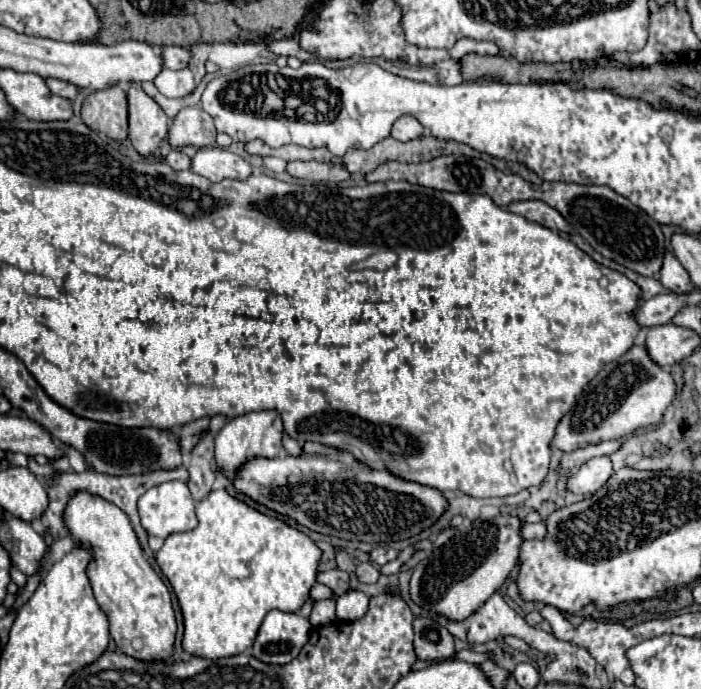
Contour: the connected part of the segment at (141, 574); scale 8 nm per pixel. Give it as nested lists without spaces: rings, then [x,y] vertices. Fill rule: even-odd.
[[[77,490],[65,506],[63,524],[69,530],[69,536],[73,538],[73,542],[77,546],[93,552],[93,558],[87,566],[87,576],[89,576],[95,600],[99,602],[101,610],[107,614],[109,632],[111,632],[111,638],[115,640],[115,644],[119,646],[119,650],[133,658],[139,658],[139,660],[171,660],[175,630],[177,630],[175,612],[171,608],[171,594],[169,594],[167,586],[163,584],[163,580],[155,574],[155,570],[151,568],[147,558],[143,556],[139,540],[137,540],[133,526],[131,526],[129,518],[125,516],[125,512],[101,496],[89,494],[85,490]]]

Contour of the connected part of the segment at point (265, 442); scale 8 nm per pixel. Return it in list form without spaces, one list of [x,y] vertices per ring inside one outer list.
[[[261,410],[237,416],[229,420],[225,428],[215,436],[215,466],[223,474],[233,476],[233,472],[253,456],[275,458],[281,450],[281,438],[283,438],[283,422],[277,410]]]

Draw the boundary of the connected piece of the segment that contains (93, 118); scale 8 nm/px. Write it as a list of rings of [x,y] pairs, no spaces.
[[[121,86],[91,92],[83,100],[81,120],[95,132],[117,142],[127,138],[127,96]]]

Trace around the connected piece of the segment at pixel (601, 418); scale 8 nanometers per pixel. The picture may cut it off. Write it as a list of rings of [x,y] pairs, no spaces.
[[[633,346],[627,354],[607,364],[577,396],[575,406],[563,416],[553,438],[553,448],[573,452],[587,444],[603,440],[619,440],[641,428],[655,426],[663,420],[665,410],[673,404],[677,394],[671,372],[663,370],[651,360],[645,346]]]

